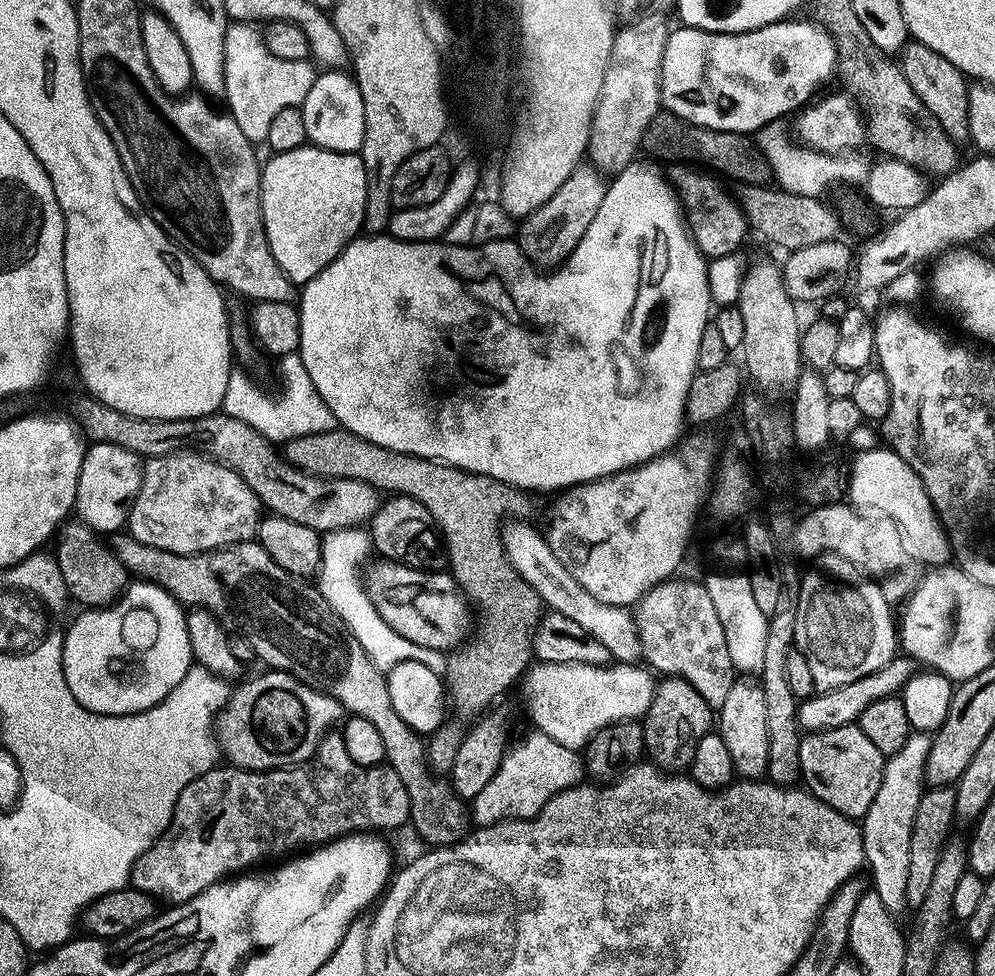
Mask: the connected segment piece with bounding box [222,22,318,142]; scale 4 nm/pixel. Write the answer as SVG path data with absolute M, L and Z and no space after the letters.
M232 22L228 25L226 42L224 43L224 90L223 99L228 99L227 111L238 122L242 134L253 142L263 142L270 131L270 122L281 110L298 108L303 105L306 94L310 94L310 86L314 86L318 72L308 60L287 61L275 57L265 44L265 33L252 22Z

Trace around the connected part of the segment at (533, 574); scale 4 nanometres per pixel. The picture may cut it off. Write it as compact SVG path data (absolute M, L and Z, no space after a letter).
M510 522L501 529L503 548L507 560L520 577L538 594L541 603L549 610L560 613L577 622L582 630L597 638L607 648L617 663L633 664L641 658L641 640L638 638L635 617L625 608L598 602L580 580L558 561L557 555L550 550L543 533L524 522Z

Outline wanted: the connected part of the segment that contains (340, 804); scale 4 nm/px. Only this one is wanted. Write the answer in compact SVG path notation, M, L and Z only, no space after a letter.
M332 734L325 736L312 758L304 764L296 764L293 768L275 768L269 772L247 772L244 768L217 766L206 774L194 778L194 782L190 782L186 786L186 790L182 790L182 794L178 794L178 802L174 806L172 820L166 826L166 830L139 858L133 861L130 873L131 887L145 892L147 896L151 896L157 901L168 900L164 902L172 906L185 904L187 900L202 894L202 890L214 886L219 880L229 879L243 873L245 870L251 869L248 868L251 864L260 864L263 860L273 859L272 861L275 861L277 858L287 857L297 850L311 850L319 845L329 844L332 840L340 840L343 836L353 834L388 834L384 832L390 831L391 828L400 828L403 824L405 827L409 823L410 798L408 797L406 786L402 782L402 778L398 778L396 770L387 766L374 768L358 766L358 762L354 762L350 758L350 754L344 752L343 747L338 743L337 737L336 740L334 737L335 735Z

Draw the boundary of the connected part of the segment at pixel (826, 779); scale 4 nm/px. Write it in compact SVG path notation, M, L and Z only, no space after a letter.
M856 724L838 730L809 732L800 741L800 776L807 791L826 806L849 818L862 818L882 786L885 756Z

